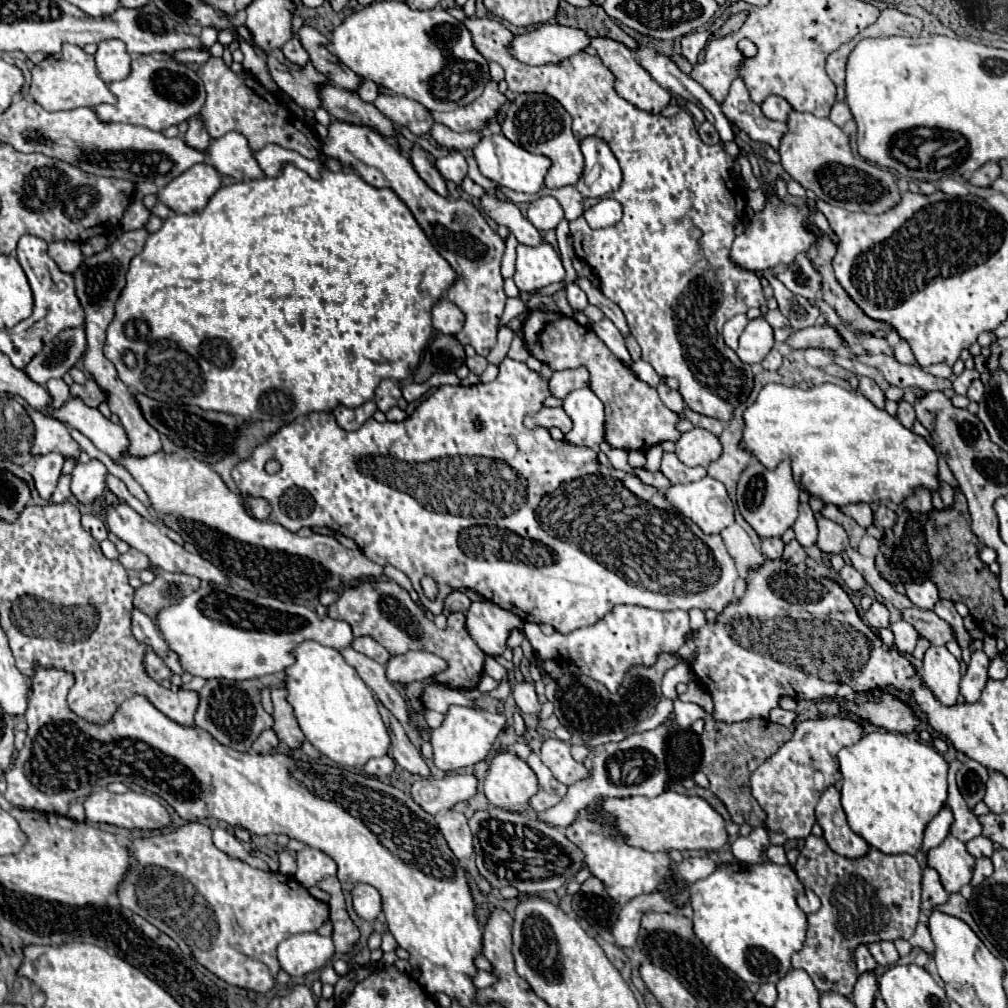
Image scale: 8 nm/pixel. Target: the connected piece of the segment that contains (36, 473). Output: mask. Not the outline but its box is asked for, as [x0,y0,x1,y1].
[32,452,64,500]

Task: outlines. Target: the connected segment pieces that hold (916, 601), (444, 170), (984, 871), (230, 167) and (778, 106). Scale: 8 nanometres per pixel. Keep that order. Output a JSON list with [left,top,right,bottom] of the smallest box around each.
[[906,580,938,610],[436,152,468,186],[972,858,992,886],[208,132,264,180],[762,96,794,122]]

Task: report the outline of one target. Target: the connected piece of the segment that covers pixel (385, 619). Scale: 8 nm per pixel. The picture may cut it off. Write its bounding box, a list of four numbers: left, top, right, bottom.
[328,580,484,688]

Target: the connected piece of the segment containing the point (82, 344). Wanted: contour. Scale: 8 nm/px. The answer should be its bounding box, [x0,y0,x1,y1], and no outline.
[24,328,87,386]

